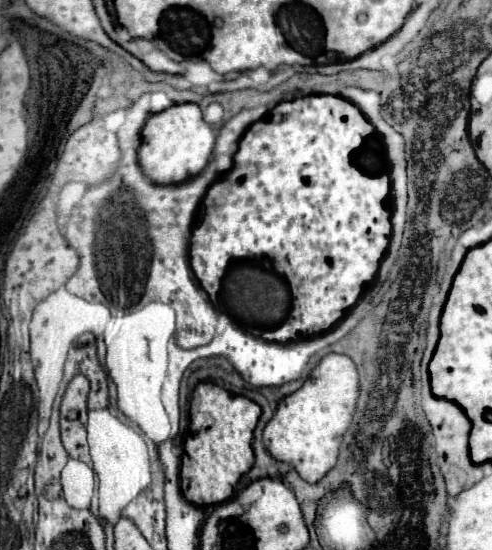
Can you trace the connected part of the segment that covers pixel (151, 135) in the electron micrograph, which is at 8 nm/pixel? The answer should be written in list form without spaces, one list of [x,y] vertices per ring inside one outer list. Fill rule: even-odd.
[[[195,103],[171,105],[169,109],[149,117],[141,131],[139,165],[141,171],[159,185],[181,183],[193,175],[199,175],[211,159],[215,145],[215,131],[203,119],[203,111]]]

